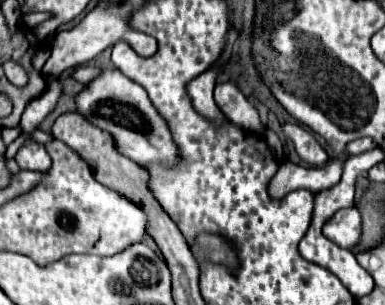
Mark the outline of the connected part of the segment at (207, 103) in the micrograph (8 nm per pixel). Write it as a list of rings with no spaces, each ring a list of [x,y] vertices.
[[[218,65],[214,69],[208,69],[206,73],[202,73],[200,77],[196,77],[194,81],[188,83],[188,93],[190,93],[194,109],[198,113],[202,113],[204,117],[208,117],[212,121],[218,121],[218,123],[224,119],[224,115],[218,109],[218,105],[214,103],[212,91],[214,91],[214,85],[216,85],[216,77],[224,71],[224,67],[226,65]]]

